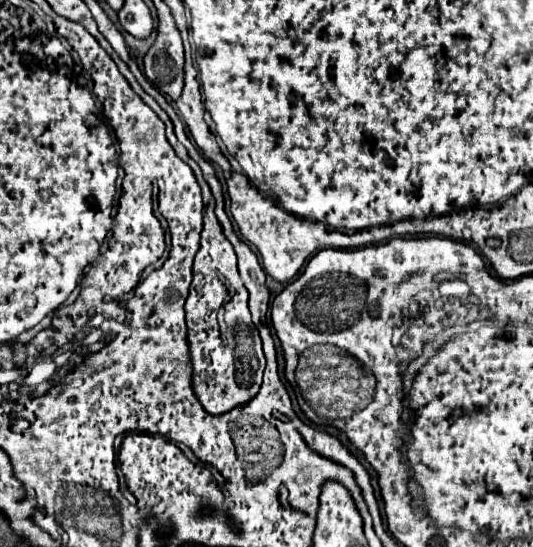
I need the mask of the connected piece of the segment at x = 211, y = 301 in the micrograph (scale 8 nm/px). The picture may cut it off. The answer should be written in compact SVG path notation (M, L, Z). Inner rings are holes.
M146 96L144 102L166 124L168 142L176 150L178 158L184 160L192 168L192 172L202 188L204 228L200 234L200 250L194 260L194 280L192 280L190 296L188 296L184 308L186 308L190 356L192 356L192 366L194 366L194 374L192 374L194 392L196 392L200 404L206 408L206 412L224 414L224 412L232 410L236 404L248 402L258 392L258 388L262 384L262 372L264 372L262 340L260 340L258 330L250 318L248 290L244 288L244 282L236 268L234 246L222 234L222 226L214 214L214 196L210 192L210 186L202 178L198 164L188 156L186 148L176 140L168 114L158 106L158 102L152 96Z

